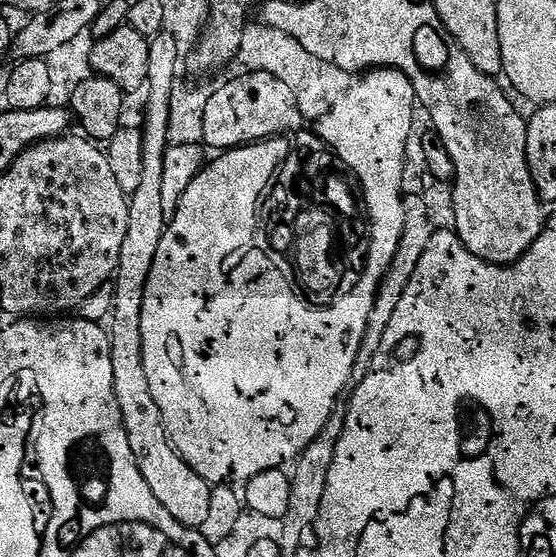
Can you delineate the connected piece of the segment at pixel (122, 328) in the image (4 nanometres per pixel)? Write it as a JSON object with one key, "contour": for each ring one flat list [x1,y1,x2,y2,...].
{"contour":[[168,30,162,31,150,39,148,52,148,78,145,94,145,128,143,127,143,178,139,178,139,190,131,193,129,213,127,214,127,238,123,238,123,250,119,258,119,266,115,273,117,297,113,300,113,328,111,339,113,342,113,393,121,411,123,426,127,430,127,442,131,442,131,454,135,454,135,462,139,466,139,474,147,478,147,486,151,486,151,494,159,498,159,502,183,526,200,530,211,506,213,488,187,462,183,462,180,454,173,449,167,430,163,426,163,418,159,414,159,406,155,406,155,398,151,398,151,386,147,386,147,370,143,370,143,338,141,337,141,315,143,314,143,298,145,287,151,274,151,266,155,262,155,254,159,254,159,242,163,242,167,227,167,209,163,206,163,162,165,149,169,147,170,104,177,89,177,72,183,57,178,51,175,37]]}

